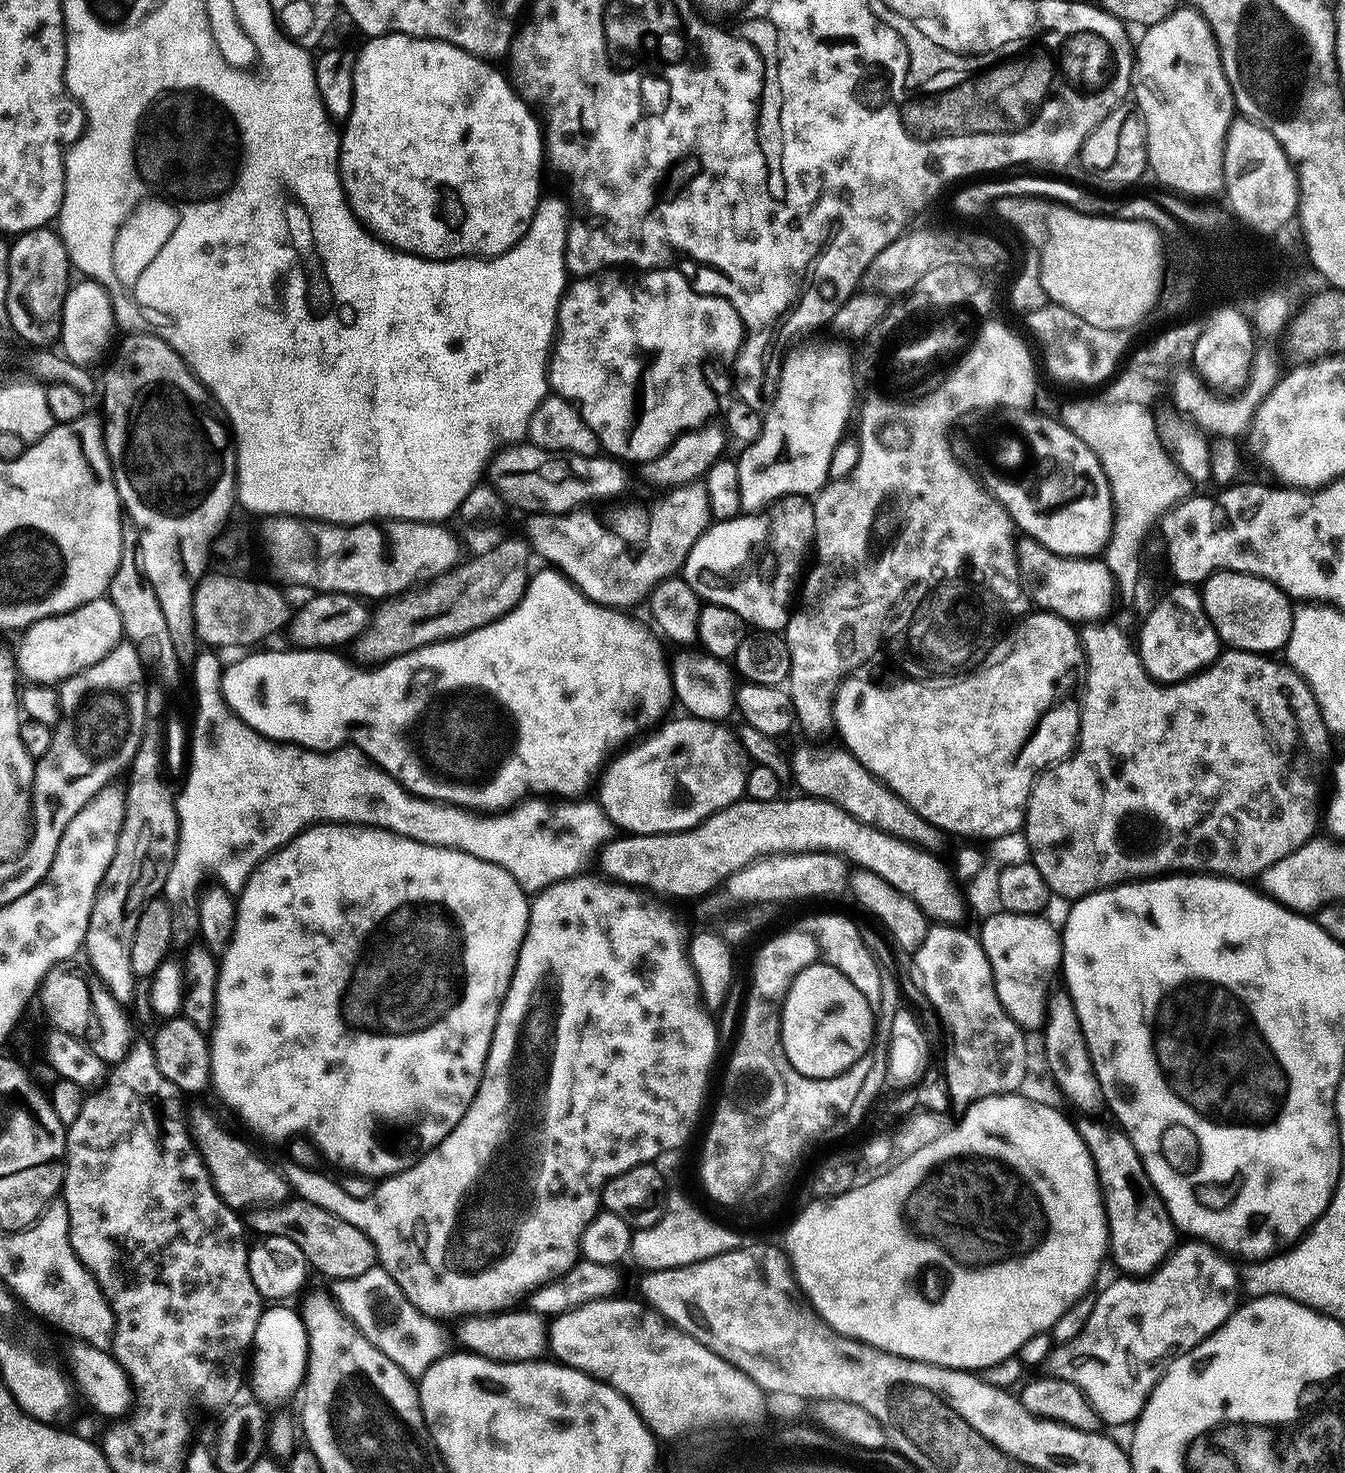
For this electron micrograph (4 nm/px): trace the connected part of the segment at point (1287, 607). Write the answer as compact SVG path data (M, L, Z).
M1213 571L1212 575L1202 584L1202 599L1204 609L1220 636L1221 641L1229 649L1237 652L1258 652L1261 654L1276 654L1285 647L1291 634L1293 601L1286 595L1284 589L1260 576L1251 576L1248 572Z

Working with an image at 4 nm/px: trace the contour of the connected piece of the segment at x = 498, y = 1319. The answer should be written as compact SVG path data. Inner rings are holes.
M501 1310L491 1314L466 1316L456 1328L456 1340L461 1349L474 1356L485 1356L488 1360L497 1360L503 1364L523 1364L536 1362L545 1355L548 1342L549 1325L545 1317L531 1310L508 1312Z

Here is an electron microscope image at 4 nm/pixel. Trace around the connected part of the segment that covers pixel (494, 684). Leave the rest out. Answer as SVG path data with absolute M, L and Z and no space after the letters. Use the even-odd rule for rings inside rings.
M544 566L544 569L542 569L541 572L533 571L528 581L528 588L524 591L524 597L516 603L516 607L511 608L508 613L501 616L500 619L495 620L493 624L487 624L481 628L476 628L473 632L465 634L465 636L455 636L453 640L442 640L438 644L427 644L418 650L407 652L401 656L396 656L393 660L386 660L377 663L375 666L361 666L359 663L356 663L357 665L351 664L346 657L339 656L339 651L329 650L326 648L301 648L299 646L292 646L289 647L289 649L289 652L256 652L260 650L252 650L249 651L252 652L249 656L244 656L241 660L234 661L229 668L227 665L227 667L223 669L220 678L220 691L224 693L224 701L228 703L228 707L235 712L236 717L238 717L239 720L242 720L245 724L250 725L255 732L262 734L267 738L267 740L277 741L281 745L296 745L304 750L321 750L324 752L329 750L340 750L347 745L344 743L349 740L349 742L352 743L349 745L351 745L353 749L363 752L364 755L368 757L369 761L375 764L376 767L381 768L384 772L388 772L395 778L395 780L399 780L400 785L406 789L407 792L412 792L415 796L422 796L425 800L438 800L445 804L451 804L453 806L459 806L469 810L508 810L515 805L512 804L515 800L522 799L527 792L540 792L536 794L548 794L544 792L553 792L553 794L556 795L556 798L576 798L581 794L587 793L584 791L587 790L588 783L590 783L591 780L593 783L594 777L601 771L602 765L609 759L610 754L615 753L621 746L627 745L629 741L637 735L635 732L638 731L639 728L644 728L643 730L651 729L653 725L661 719L659 716L667 710L668 703L673 703L674 700L672 674L669 665L666 663L666 656L664 660L664 656L660 653L660 650L656 646L655 642L648 637L647 630L644 629L638 621L631 620L631 618L628 617L628 614L625 614L623 611L614 608L606 608L603 604L596 604L593 600L587 600L587 598L580 593L580 589L577 588L563 572L551 566Z

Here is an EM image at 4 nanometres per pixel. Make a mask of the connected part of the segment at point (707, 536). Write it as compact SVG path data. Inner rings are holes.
M783 496L762 512L739 515L733 520L720 520L717 524L715 521L700 535L686 558L682 578L696 591L701 601L734 610L742 617L745 625L752 627L753 624L756 627L753 629L764 634L783 633L794 604L792 587L795 584L797 587L801 579L805 567L804 555L807 552L809 555L816 538L812 500L808 496Z

